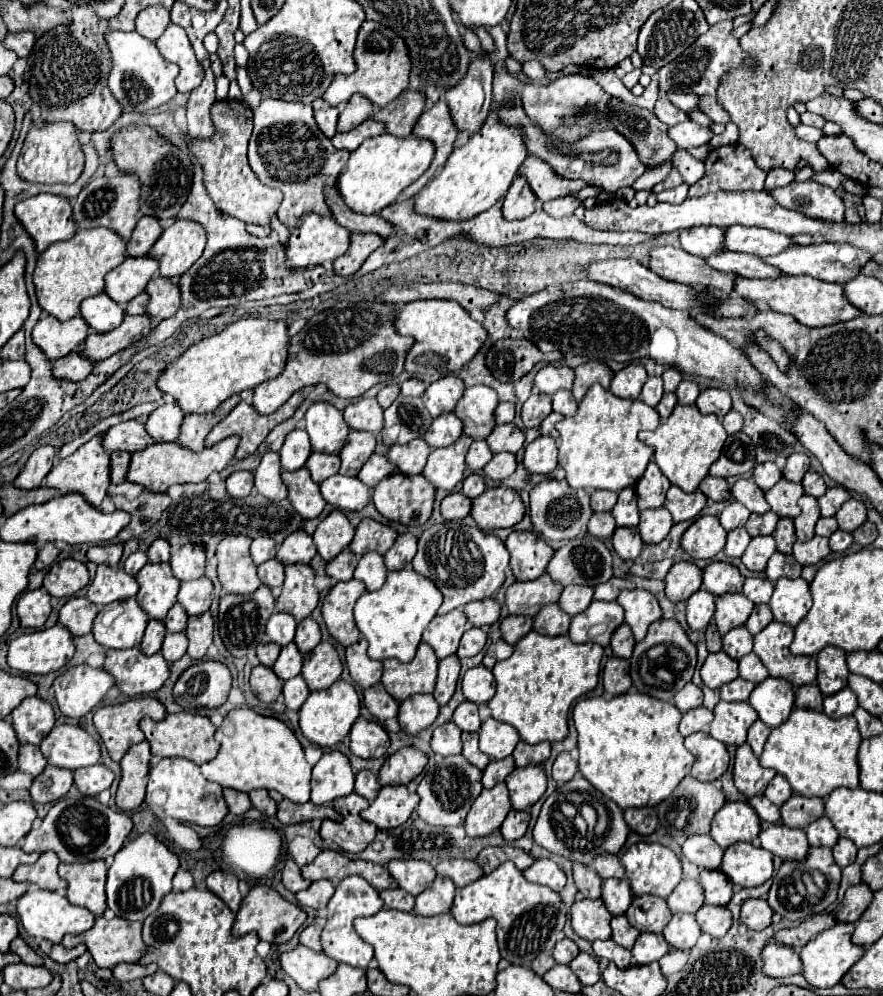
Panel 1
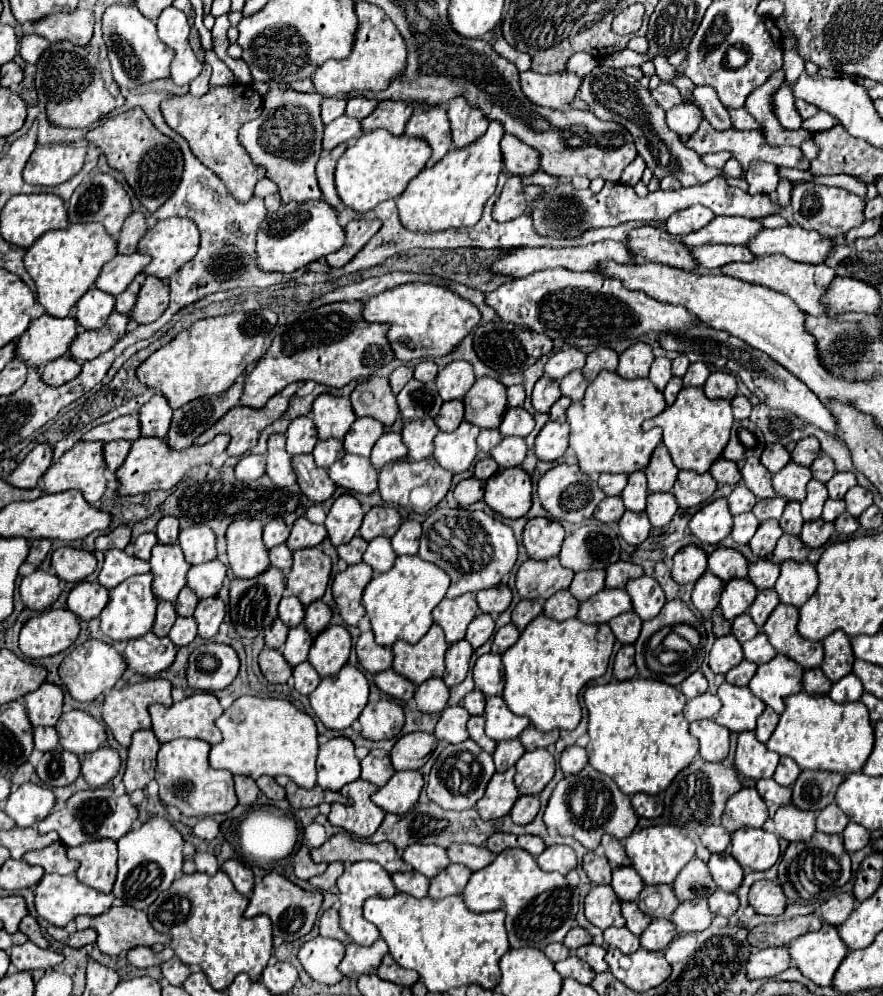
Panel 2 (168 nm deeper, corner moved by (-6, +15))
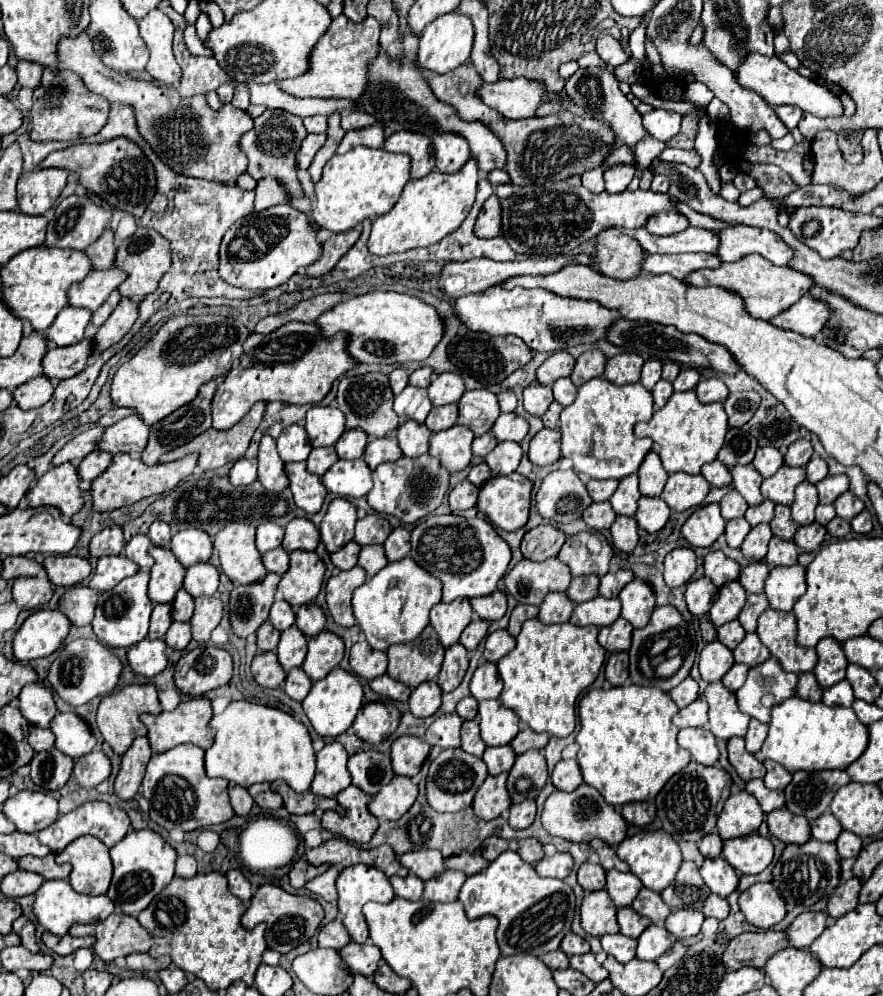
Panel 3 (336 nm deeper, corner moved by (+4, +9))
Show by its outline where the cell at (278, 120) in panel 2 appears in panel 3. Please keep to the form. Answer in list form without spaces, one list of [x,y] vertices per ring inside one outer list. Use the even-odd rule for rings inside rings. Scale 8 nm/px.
[[[267,108],[259,118],[255,118],[253,130],[245,132],[239,140],[241,152],[249,160],[247,174],[253,176],[255,180],[261,180],[265,176],[277,178],[277,182],[285,188],[289,202],[293,198],[303,198],[305,194],[303,194],[299,178],[297,178],[297,150],[301,148],[301,142],[305,140],[305,136],[307,136],[307,130],[303,126],[301,116],[295,116],[285,110],[269,110]]]

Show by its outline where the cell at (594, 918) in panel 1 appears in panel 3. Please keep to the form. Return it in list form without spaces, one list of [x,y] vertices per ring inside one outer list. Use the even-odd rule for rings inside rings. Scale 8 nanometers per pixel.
[[[605,890],[589,892],[581,904],[581,926],[589,936],[617,934],[619,924],[615,920],[615,912],[617,908]]]

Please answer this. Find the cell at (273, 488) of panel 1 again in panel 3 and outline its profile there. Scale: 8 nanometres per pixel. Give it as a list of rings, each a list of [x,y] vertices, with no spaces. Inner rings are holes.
[[[263,436],[259,442],[259,482],[269,490],[269,492],[281,492],[289,486],[285,470],[283,470],[283,460],[277,454],[275,440],[271,436]]]

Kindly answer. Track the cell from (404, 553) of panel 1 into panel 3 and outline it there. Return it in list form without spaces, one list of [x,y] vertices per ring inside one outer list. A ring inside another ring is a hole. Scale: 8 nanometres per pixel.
[[[395,528],[389,538],[385,540],[385,554],[387,554],[387,560],[389,562],[395,562],[395,560],[401,560],[409,554],[411,546],[409,546],[409,530],[407,528]]]

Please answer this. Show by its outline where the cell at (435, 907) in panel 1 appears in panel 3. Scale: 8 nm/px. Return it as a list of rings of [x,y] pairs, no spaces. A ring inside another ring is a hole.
[[[445,870],[437,878],[425,882],[423,898],[431,900],[431,902],[453,902],[453,900],[457,900],[457,894],[459,894],[465,878],[467,876],[457,870]]]

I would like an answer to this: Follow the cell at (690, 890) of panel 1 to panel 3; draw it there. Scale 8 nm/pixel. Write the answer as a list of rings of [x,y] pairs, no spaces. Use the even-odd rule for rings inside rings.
[[[683,862],[675,876],[675,882],[671,882],[671,886],[661,892],[661,898],[665,904],[669,904],[671,910],[679,910],[701,908],[709,894],[711,890],[703,884],[699,868],[693,862]]]

